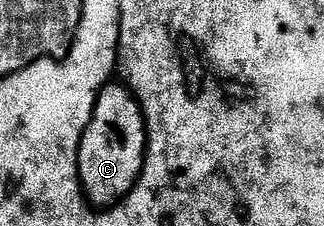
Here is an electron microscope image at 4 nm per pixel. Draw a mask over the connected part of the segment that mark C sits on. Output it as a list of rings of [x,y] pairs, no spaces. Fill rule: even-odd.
[[[112,84],[106,85],[105,91],[98,96],[87,120],[95,120],[95,117],[99,128],[103,130],[91,130],[91,124],[88,121],[84,123],[83,133],[89,142],[85,142],[85,146],[76,146],[75,149],[77,181],[90,203],[101,202],[104,198],[120,200],[132,190],[141,172],[145,153],[145,120],[137,110],[133,110],[133,102],[129,102],[129,97],[117,94]]]

